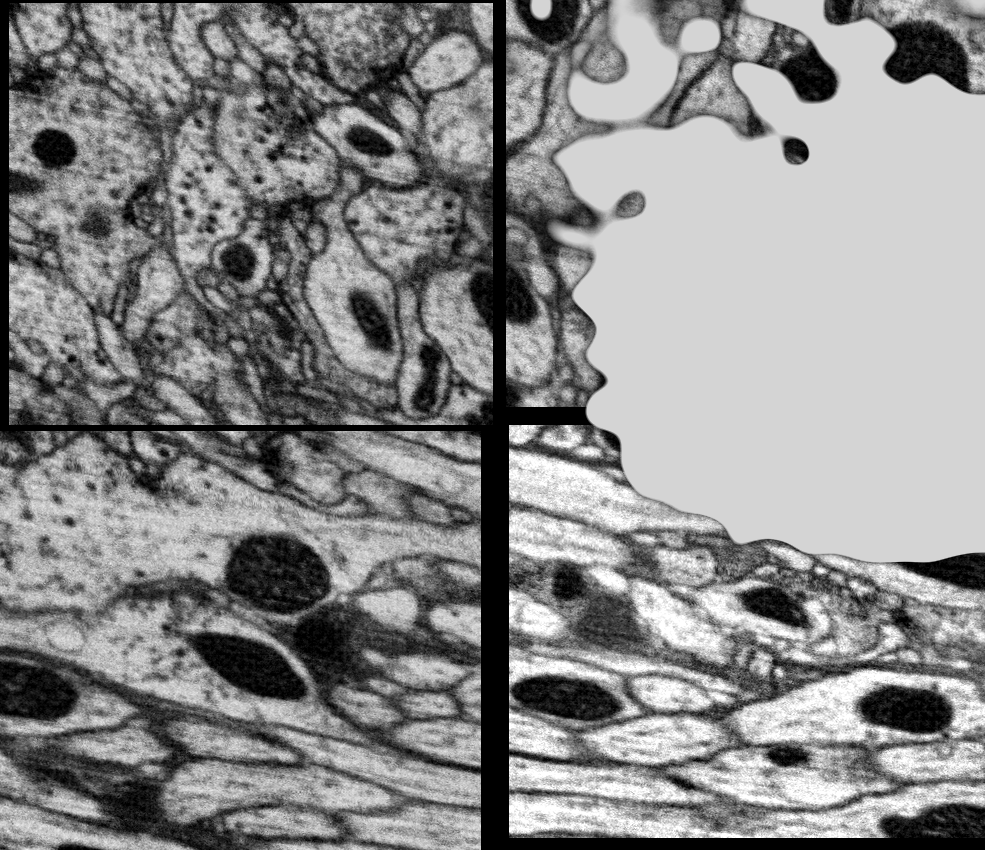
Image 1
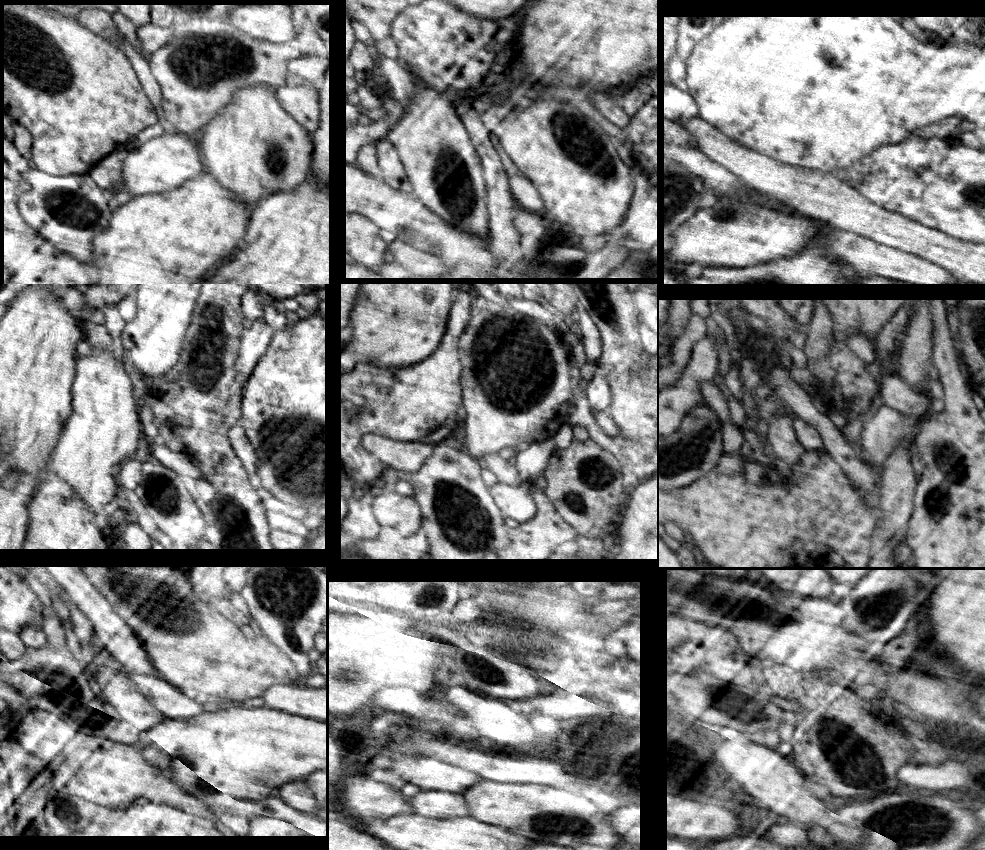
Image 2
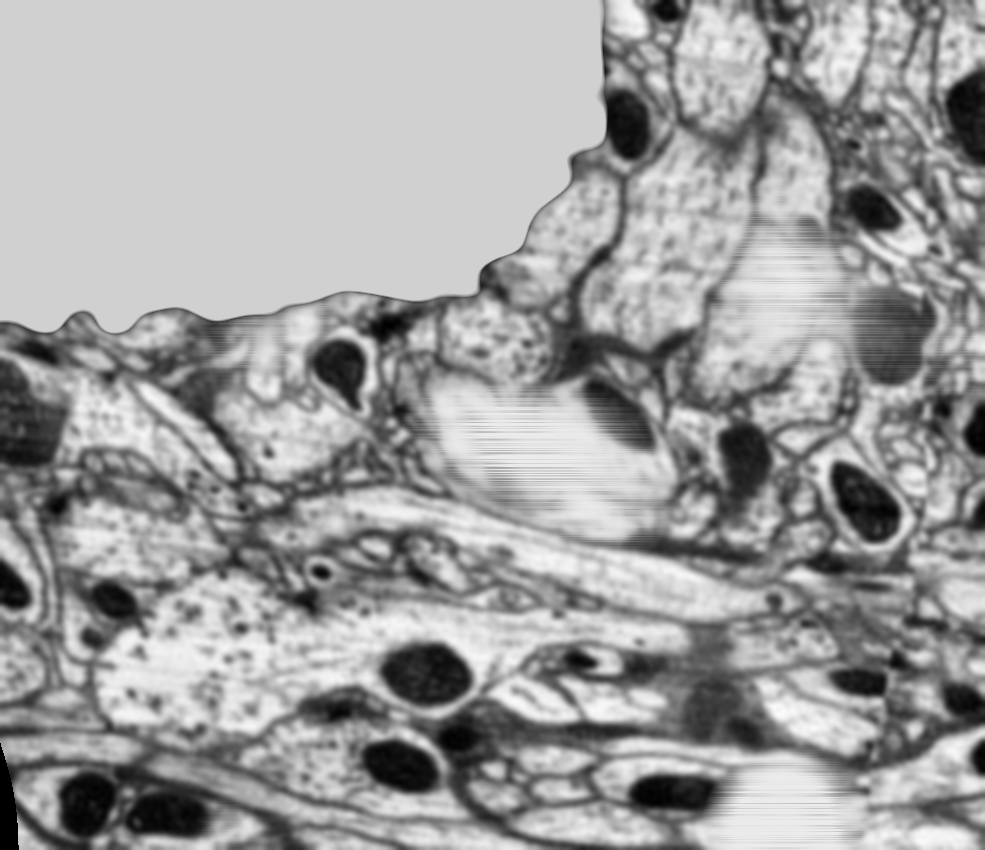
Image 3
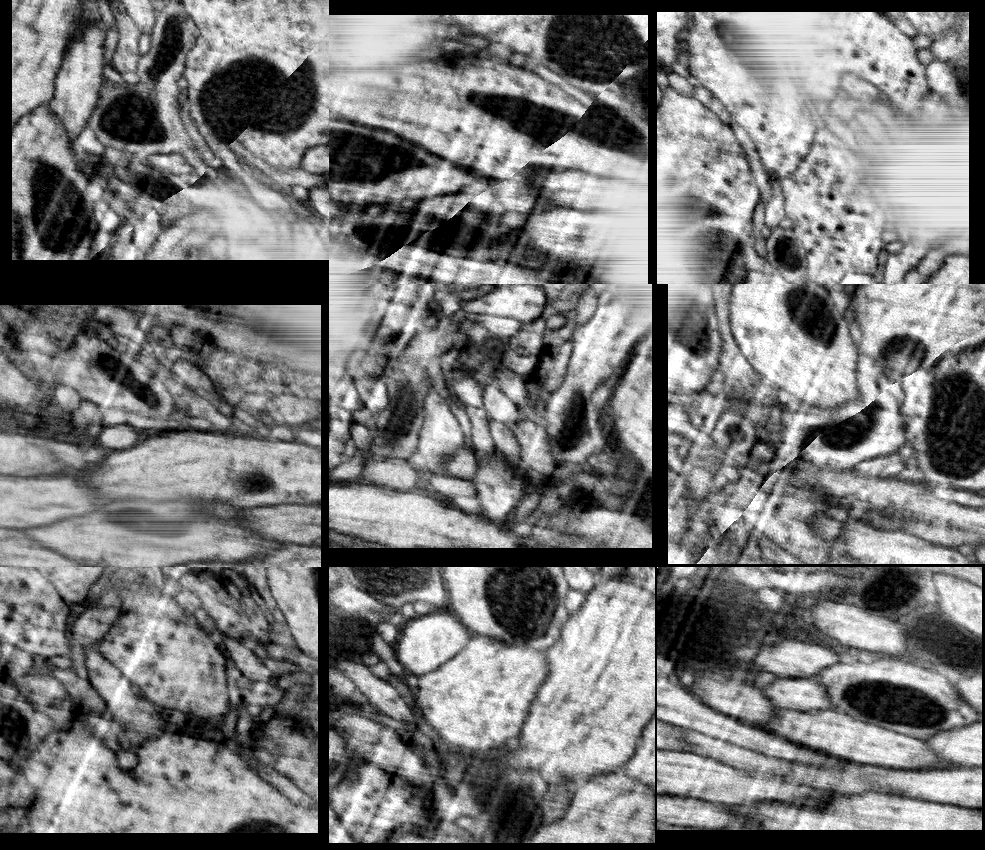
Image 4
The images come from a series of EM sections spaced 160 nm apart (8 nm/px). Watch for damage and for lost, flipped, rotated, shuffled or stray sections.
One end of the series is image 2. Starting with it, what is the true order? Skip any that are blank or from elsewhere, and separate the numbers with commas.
2, 3, 1, 4

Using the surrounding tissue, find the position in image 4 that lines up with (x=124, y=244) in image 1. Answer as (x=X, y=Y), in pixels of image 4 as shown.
(x=745, y=280)

